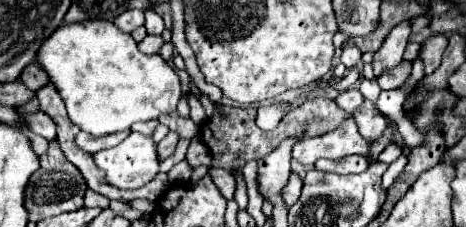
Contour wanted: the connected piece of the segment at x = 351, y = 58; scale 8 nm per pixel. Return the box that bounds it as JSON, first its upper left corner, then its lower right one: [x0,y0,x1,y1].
[341,44,361,68]

